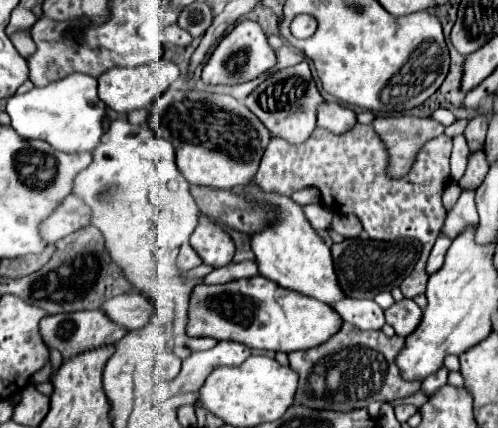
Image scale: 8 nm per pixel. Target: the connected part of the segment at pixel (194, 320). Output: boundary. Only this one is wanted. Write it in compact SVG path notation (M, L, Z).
M264 276L240 278L218 286L196 284L190 292L186 336L212 336L242 342L256 350L294 352L324 344L340 330L342 318L324 302L272 284Z

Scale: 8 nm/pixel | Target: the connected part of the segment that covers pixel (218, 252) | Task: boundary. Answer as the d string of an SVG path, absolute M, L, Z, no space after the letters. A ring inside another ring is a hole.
M204 214L198 216L198 226L190 236L190 244L198 252L202 262L214 268L226 266L234 258L232 238L222 230L222 226L218 226Z

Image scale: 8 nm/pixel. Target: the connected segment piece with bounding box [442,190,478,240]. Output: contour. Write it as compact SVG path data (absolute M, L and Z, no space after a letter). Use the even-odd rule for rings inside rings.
M464 190L460 200L456 202L456 206L448 212L442 234L448 236L450 240L454 240L468 226L476 226L476 224L478 224L478 212L476 212L476 206L474 206L474 192Z

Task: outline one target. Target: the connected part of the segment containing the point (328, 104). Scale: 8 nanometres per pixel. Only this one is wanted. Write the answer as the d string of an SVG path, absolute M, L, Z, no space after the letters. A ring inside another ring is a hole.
M326 100L324 104L320 104L320 108L316 110L316 118L318 118L318 126L322 126L334 134L348 132L356 124L354 110L344 108L332 100Z

